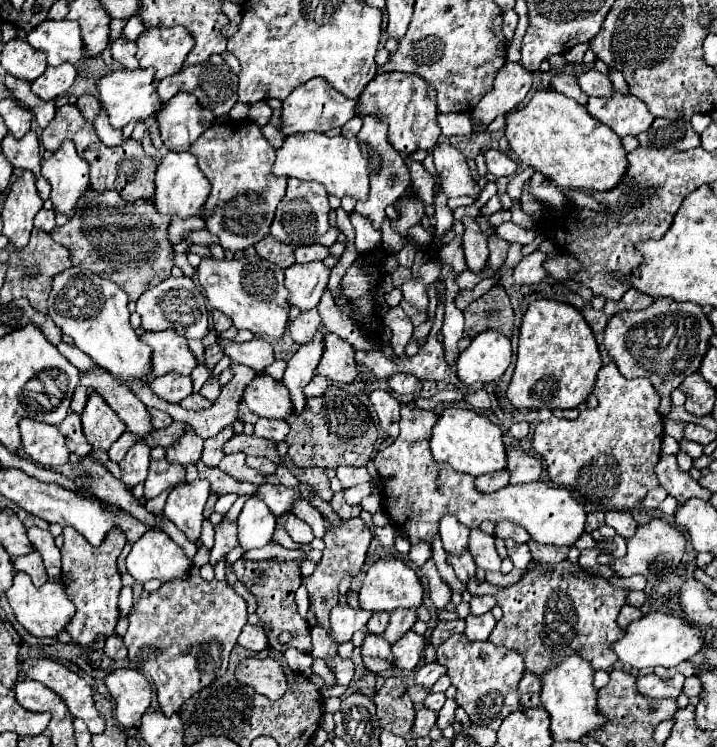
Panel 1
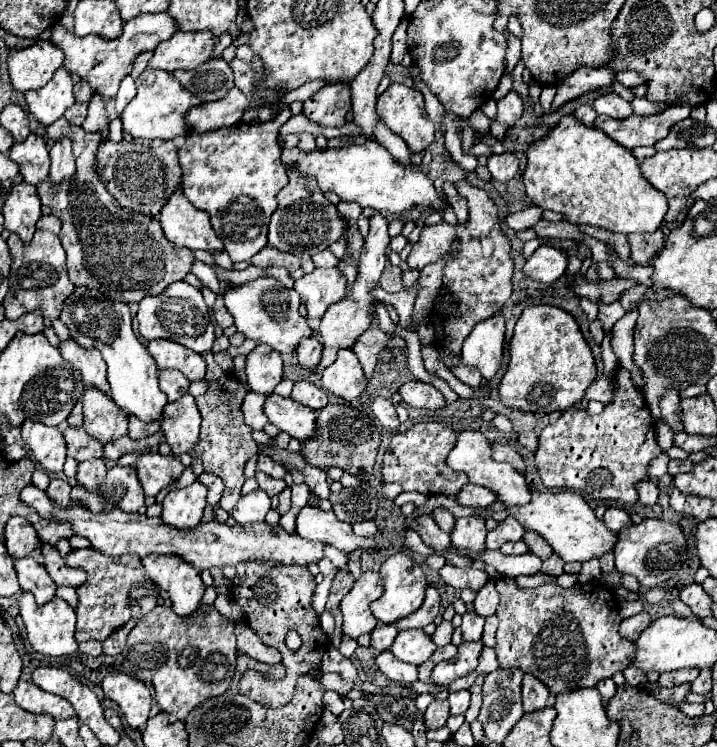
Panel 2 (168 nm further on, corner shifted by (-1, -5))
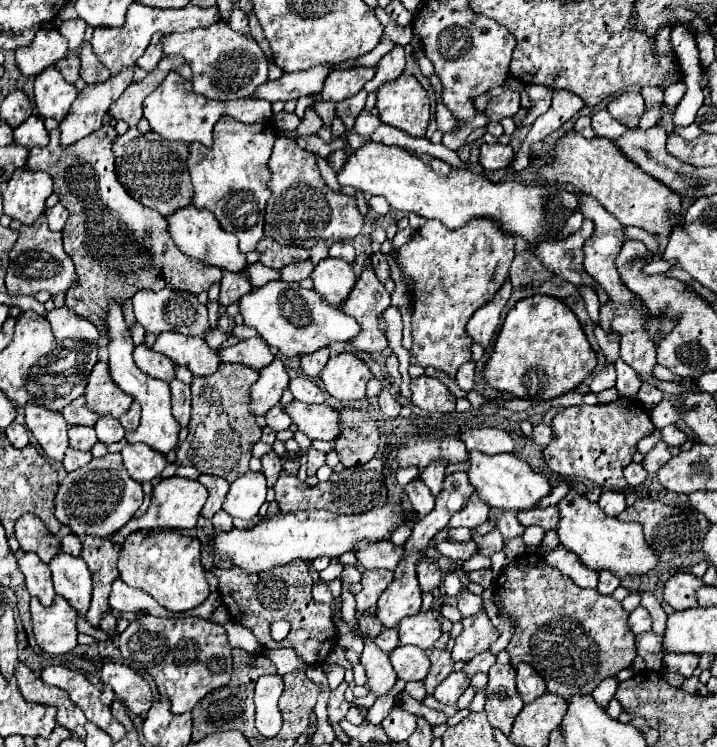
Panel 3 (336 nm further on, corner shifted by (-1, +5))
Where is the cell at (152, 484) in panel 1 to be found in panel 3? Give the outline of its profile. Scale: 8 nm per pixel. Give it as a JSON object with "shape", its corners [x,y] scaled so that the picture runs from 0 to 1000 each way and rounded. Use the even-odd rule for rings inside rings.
{"shape":[[[176,594],[167,608],[179,635],[192,645],[209,645],[232,627],[229,608],[220,608],[201,594]]]}

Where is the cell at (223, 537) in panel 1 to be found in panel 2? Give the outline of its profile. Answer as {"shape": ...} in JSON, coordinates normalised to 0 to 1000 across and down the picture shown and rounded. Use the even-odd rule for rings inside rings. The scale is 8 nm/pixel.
{"shape":[[[285,471],[282,479],[287,482],[289,495],[286,506],[293,513],[293,522],[273,533],[276,549],[282,554],[282,576],[279,576],[279,592],[268,602],[268,610],[276,610],[282,605],[285,632],[301,635],[312,643],[315,651],[315,685],[324,685],[335,668],[335,653],[340,648],[340,621],[357,608],[357,592],[351,589],[351,576],[340,568],[335,541],[349,522],[346,514],[332,511],[328,505],[317,501],[298,485],[296,471]]]}

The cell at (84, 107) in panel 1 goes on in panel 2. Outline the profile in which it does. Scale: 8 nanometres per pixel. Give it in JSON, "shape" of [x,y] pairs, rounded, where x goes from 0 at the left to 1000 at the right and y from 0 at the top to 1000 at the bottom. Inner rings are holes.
{"shape":[[[109,110],[106,115],[103,115],[103,131],[106,131],[106,137],[112,137],[112,139],[123,139],[131,126],[131,120],[120,112],[120,110]]]}

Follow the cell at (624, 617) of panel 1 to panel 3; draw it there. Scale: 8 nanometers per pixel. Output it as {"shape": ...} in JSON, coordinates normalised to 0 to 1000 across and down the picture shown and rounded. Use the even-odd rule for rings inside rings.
{"shape":[[[890,811],[890,814],[879,822],[876,835],[879,835],[879,841],[881,841],[884,849],[893,849],[893,846],[907,843],[907,835],[909,835],[909,833],[907,833],[907,822],[904,822],[904,817],[901,817],[898,811]]]}

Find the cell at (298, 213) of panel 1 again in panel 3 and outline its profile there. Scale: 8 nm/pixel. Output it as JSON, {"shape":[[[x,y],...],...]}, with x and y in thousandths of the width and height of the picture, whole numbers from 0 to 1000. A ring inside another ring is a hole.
{"shape":[[[385,185],[382,203],[377,209],[377,241],[374,252],[379,262],[371,273],[371,300],[368,316],[407,329],[435,332],[444,321],[491,321],[499,316],[508,289],[497,278],[494,262],[483,262],[477,257],[466,257],[457,252],[452,238],[446,236],[441,206],[421,201],[410,187]]]}

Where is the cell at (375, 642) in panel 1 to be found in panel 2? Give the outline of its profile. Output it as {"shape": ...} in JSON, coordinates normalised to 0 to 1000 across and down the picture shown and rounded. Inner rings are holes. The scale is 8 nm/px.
{"shape":[[[544,870],[530,873],[522,881],[522,889],[530,894],[530,900],[555,916],[575,916],[583,908],[583,894],[577,889],[566,889],[561,884],[555,884]]]}

